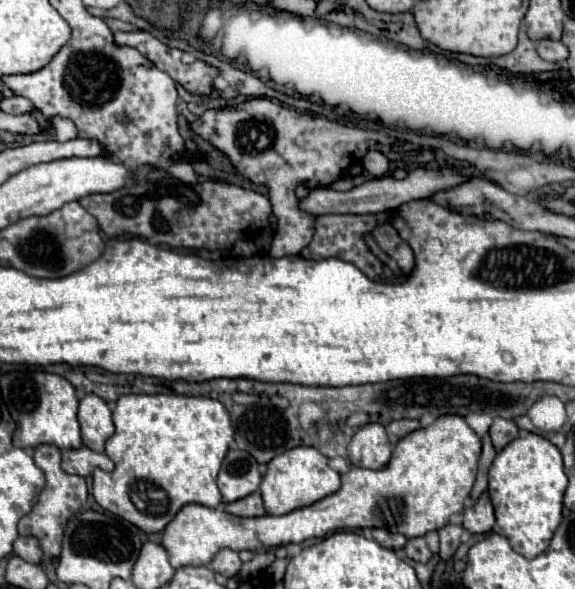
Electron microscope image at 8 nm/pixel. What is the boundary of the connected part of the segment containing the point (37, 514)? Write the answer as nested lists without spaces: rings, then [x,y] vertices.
[[[43,444],[43,446],[35,446],[33,448],[33,460],[35,464],[45,472],[47,484],[35,504],[35,508],[23,516],[19,520],[19,536],[33,536],[39,540],[39,546],[43,550],[43,558],[41,562],[47,564],[51,560],[55,560],[61,554],[61,538],[63,538],[63,526],[67,524],[67,520],[77,514],[81,510],[81,506],[87,500],[87,484],[83,476],[75,476],[75,474],[67,474],[61,470],[61,454],[59,448],[51,448],[51,444]]]

